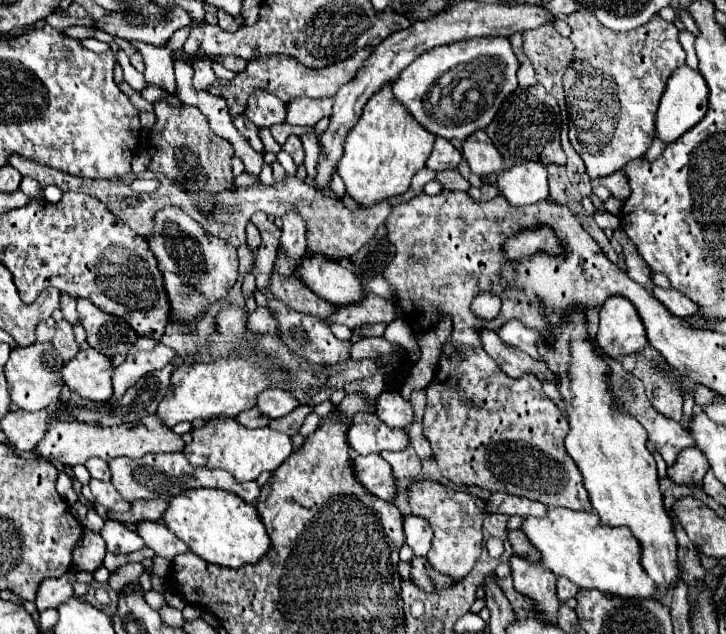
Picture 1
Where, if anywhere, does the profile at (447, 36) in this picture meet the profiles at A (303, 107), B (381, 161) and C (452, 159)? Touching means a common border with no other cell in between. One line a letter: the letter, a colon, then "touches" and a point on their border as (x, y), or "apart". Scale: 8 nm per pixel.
A: touches (332, 107)
B: touches (356, 122)
C: apart

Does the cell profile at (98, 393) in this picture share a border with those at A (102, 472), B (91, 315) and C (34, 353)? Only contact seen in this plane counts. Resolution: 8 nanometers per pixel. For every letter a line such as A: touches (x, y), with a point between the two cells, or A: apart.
A: apart
B: touches (101, 351)
C: touches (62, 377)

